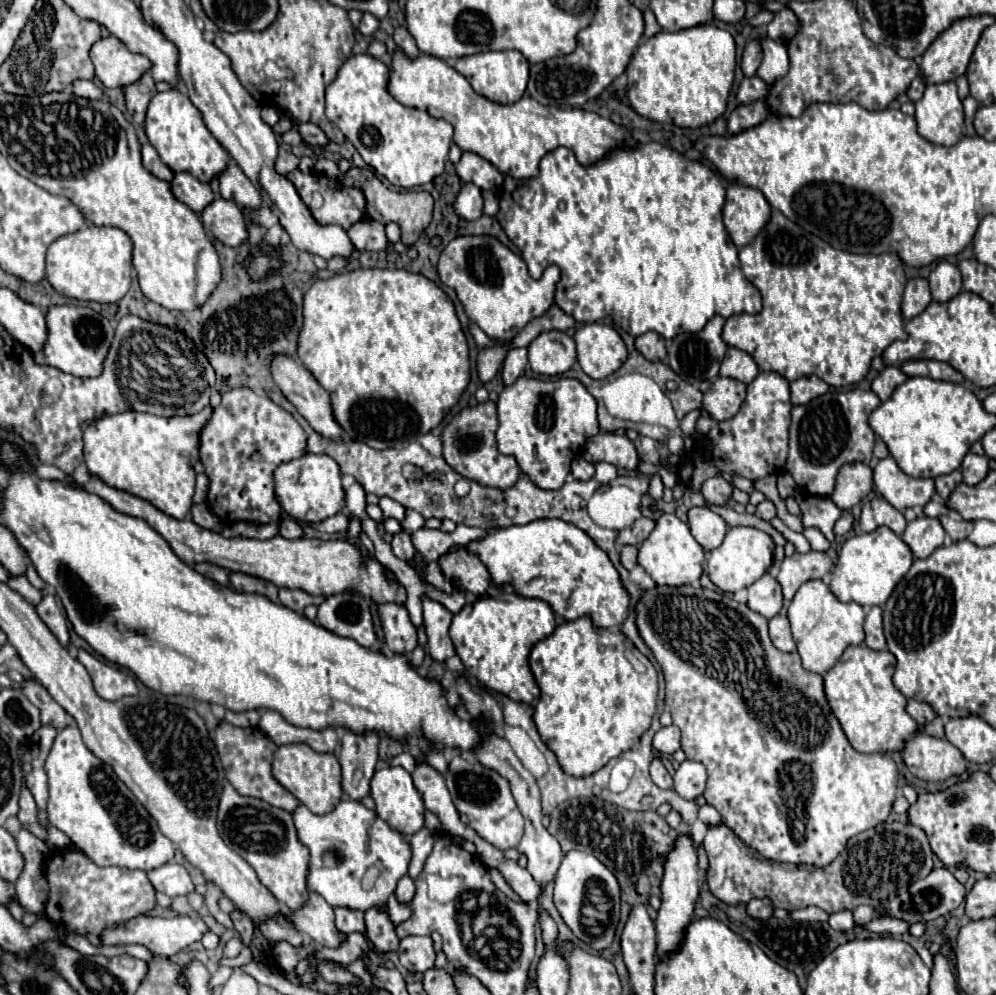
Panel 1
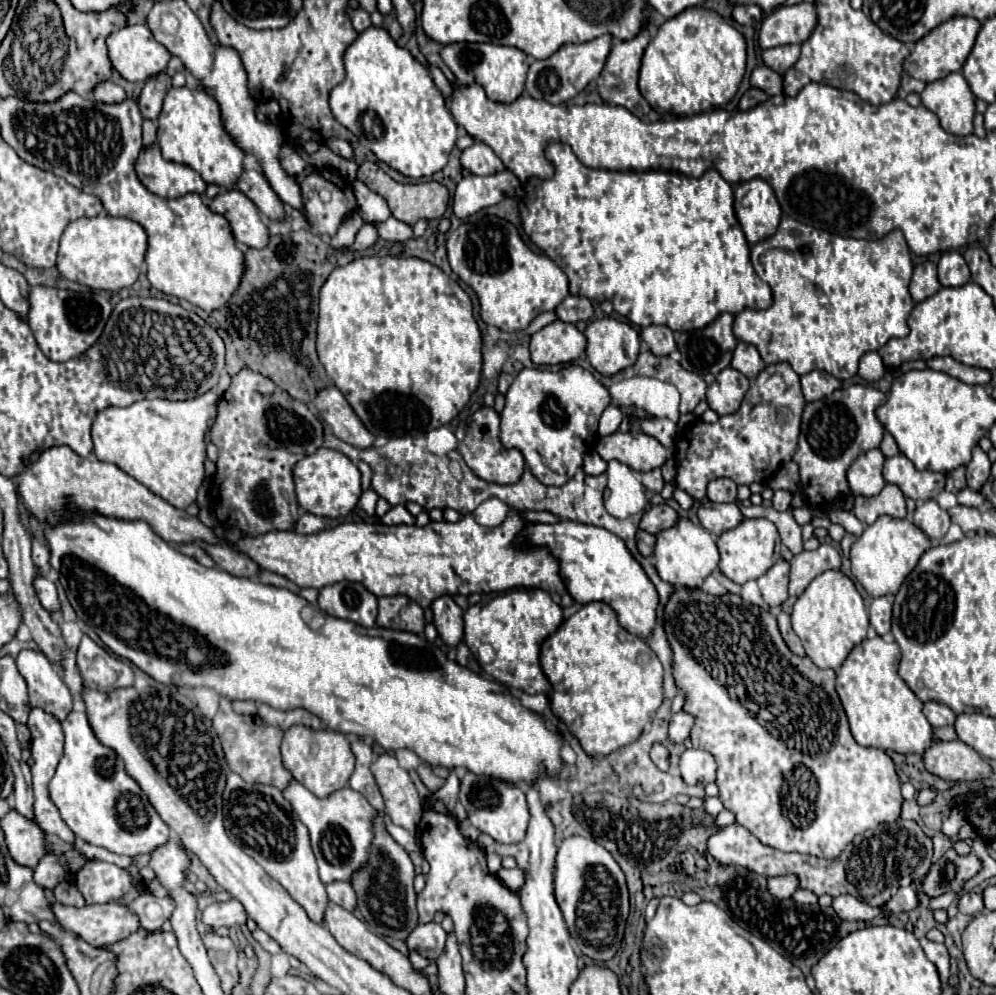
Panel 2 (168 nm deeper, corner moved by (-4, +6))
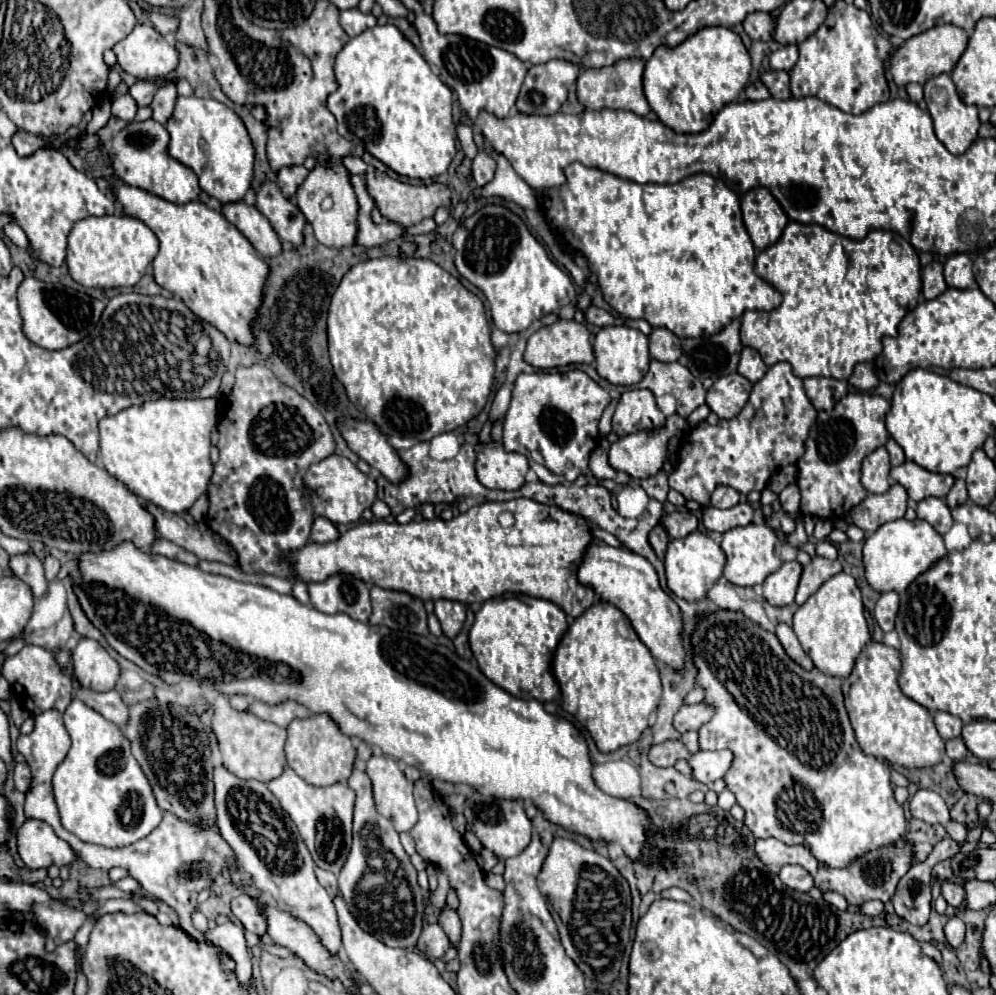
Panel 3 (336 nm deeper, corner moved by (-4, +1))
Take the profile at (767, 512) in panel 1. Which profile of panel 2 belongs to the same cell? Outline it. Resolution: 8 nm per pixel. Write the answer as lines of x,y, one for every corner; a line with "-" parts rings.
776,490
774,492
774,498
772,498
772,506
776,510
788,510
792,504
792,492
788,490

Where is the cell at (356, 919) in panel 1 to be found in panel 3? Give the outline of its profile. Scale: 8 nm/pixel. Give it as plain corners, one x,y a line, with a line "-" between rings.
316,867
316,877
318,877
320,885
328,891
328,895
330,895
332,899
340,895
340,891
338,891
338,879
336,879
336,875
334,875
334,873
324,871
324,869
318,869
318,867

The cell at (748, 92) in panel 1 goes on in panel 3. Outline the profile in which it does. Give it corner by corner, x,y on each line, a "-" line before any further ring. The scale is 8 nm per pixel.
766,71
760,75
760,81
768,87
768,91
774,99
788,99
790,97
790,87
788,87
790,77
786,71

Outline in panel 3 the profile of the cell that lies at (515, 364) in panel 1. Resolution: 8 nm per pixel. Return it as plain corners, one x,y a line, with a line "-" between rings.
502,385
498,391
496,391
496,397
492,401
492,409
490,409
490,419
496,421
496,419
502,419
504,413
508,411
508,405
510,405
510,397
512,391
508,385

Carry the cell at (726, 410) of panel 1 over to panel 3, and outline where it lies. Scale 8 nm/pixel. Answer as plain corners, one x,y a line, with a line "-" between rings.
730,373
720,377
706,395
706,405
720,417
720,419
732,419
740,413
744,403
748,401
748,395
752,391
752,383
738,375

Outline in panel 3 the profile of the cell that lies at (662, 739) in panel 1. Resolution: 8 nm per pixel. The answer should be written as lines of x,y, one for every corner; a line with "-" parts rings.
706,703
698,705
682,705
674,715
674,727
678,733
698,731
712,717
712,707

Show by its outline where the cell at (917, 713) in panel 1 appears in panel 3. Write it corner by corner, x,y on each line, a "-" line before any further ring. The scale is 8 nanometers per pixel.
936,711
934,713
934,725
936,725
942,739
954,739
954,737
960,737
960,731
962,731
964,723
950,713

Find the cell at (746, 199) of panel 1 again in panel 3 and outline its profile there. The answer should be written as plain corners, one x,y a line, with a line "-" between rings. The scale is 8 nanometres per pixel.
764,187
750,189
742,195
742,219
758,251
776,243
788,223
788,217

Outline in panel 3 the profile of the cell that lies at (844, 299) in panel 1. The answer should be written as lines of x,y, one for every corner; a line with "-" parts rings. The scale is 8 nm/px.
788,223
788,227
784,229
782,237
774,245
770,245
762,253
758,253
754,271
756,271
758,277
762,277
764,281
768,281
782,295
782,303
776,309
772,309
772,311
746,311
742,315
742,327
740,327
742,345
756,349
764,357
764,363
768,367
772,367
772,365
776,365
780,361
790,363
794,375
800,377
800,379
804,379
804,377
834,377
834,379
848,381
856,363
874,361
880,355
880,351
882,351
882,339
884,337
896,337
898,325
904,319
904,315
908,313
908,309
914,309
918,305
918,295
920,295
920,285
922,285
920,283
920,261
918,261
918,253
914,251
914,247
904,237
900,237
898,233
884,231
884,229
874,229
874,231
870,231
866,235
866,239
854,241
854,239
830,233
824,227
820,227
820,225

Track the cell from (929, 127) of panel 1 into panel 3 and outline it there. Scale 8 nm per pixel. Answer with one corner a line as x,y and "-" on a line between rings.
938,75
932,77
926,85
924,85
924,101
928,105
928,113
934,121
934,131
936,137
946,145
946,149
954,155
964,153
978,137
978,107
976,105
966,105
962,101
962,97
956,93
956,85
952,81
950,75

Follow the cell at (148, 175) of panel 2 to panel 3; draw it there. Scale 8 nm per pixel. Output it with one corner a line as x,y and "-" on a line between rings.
154,119
128,125
124,131
120,131
112,139
112,145
108,151
114,157
114,171
126,185
144,189
144,191
158,195
170,203
184,205
188,201
196,201
200,195
198,177
192,169
178,163
176,159
172,159
166,153
168,139
170,139
170,135
166,131
166,127
156,123

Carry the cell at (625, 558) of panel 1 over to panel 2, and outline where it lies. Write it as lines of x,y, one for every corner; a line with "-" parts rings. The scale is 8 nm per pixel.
638,530
636,542
638,542
638,550
640,550
642,556
652,556
654,546
656,546
656,536
654,534
644,532
644,530

